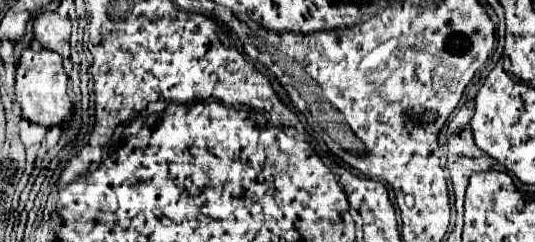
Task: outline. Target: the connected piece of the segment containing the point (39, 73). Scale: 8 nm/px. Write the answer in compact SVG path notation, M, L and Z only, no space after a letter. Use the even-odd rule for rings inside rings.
M24 49L18 69L16 69L16 101L20 103L22 117L30 123L42 125L42 127L54 127L54 125L66 125L72 115L72 101L68 97L68 81L66 73L62 69L62 57L54 51L32 51Z

